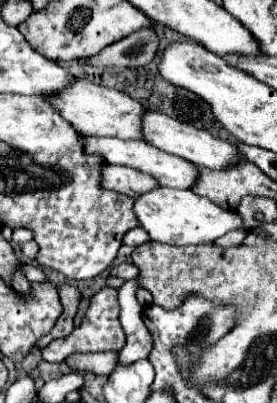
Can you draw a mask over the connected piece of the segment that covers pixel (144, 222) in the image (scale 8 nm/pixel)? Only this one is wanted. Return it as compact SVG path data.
M157 186L157 190L149 190L137 196L133 202L133 212L137 214L141 228L147 230L151 240L173 244L173 246L215 242L225 232L243 226L239 214L219 208L211 200L197 196L191 190L179 190L179 188L167 188L167 186Z

